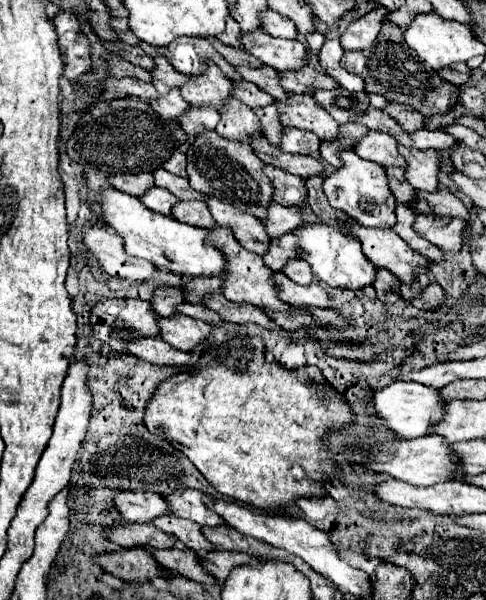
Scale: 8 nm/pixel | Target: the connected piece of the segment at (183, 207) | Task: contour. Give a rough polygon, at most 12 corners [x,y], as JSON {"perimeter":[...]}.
{"perimeter":[[200,200],[176,202],[172,218],[184,224],[214,226]]}

